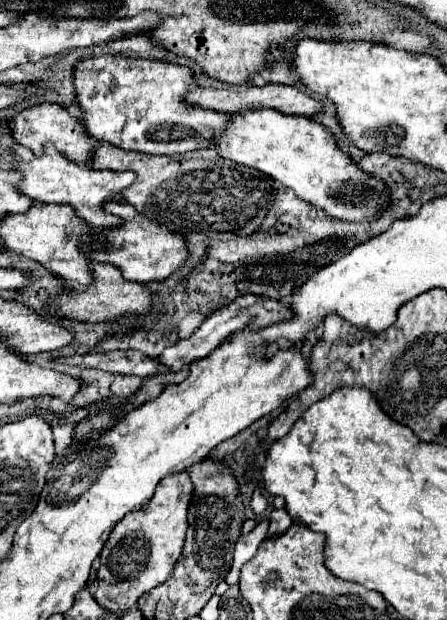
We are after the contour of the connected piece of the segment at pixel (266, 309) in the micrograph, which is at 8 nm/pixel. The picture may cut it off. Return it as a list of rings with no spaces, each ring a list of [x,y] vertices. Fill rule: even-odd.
[[[246,295],[246,297],[240,297],[236,301],[232,301],[230,305],[214,311],[202,325],[196,333],[192,333],[188,339],[180,339],[178,343],[166,347],[162,351],[162,355],[158,357],[160,363],[166,363],[166,367],[170,367],[170,373],[168,375],[156,375],[156,377],[150,377],[150,379],[144,379],[144,385],[150,393],[150,399],[158,397],[160,391],[166,387],[166,385],[172,385],[172,383],[180,383],[188,377],[188,371],[190,371],[190,363],[196,361],[196,359],[202,359],[206,357],[210,351],[214,351],[228,335],[232,335],[236,329],[242,329],[244,325],[252,323],[252,327],[264,327],[266,323],[274,323],[278,319],[286,319],[286,315],[290,315],[290,309],[286,307],[286,303],[282,301],[274,301],[274,299],[264,299],[264,297],[254,297],[254,295]]]

